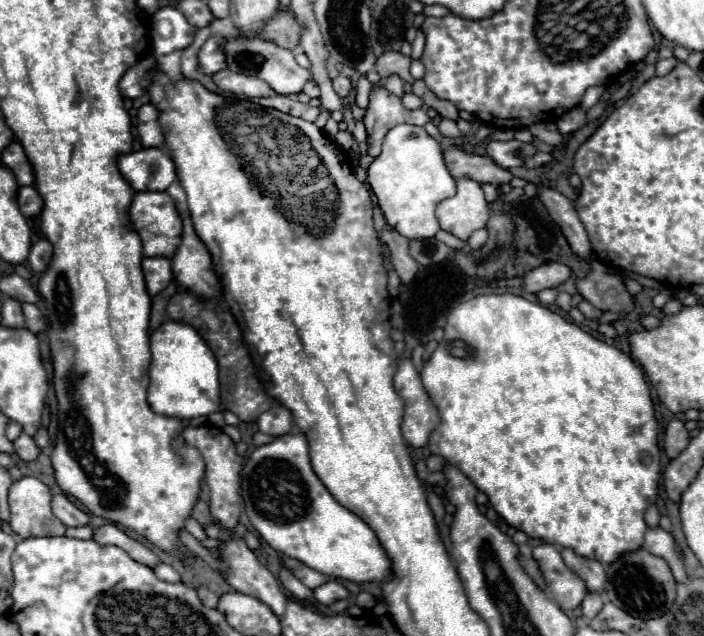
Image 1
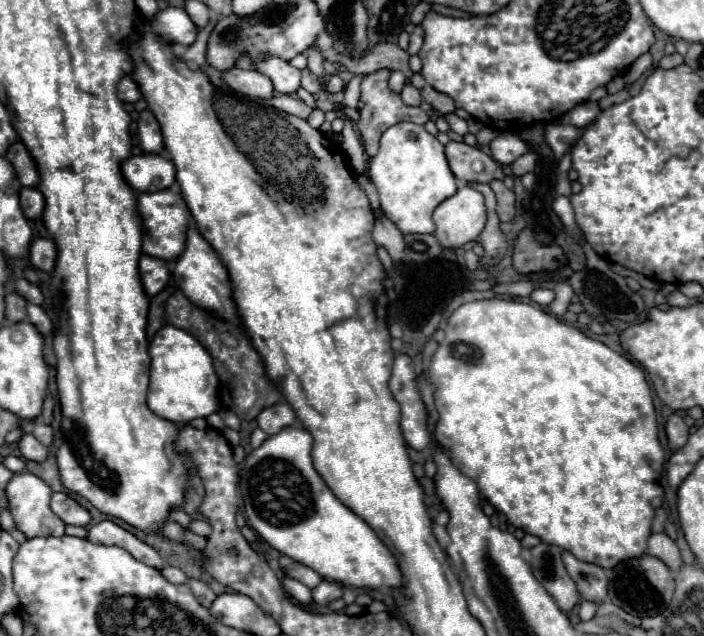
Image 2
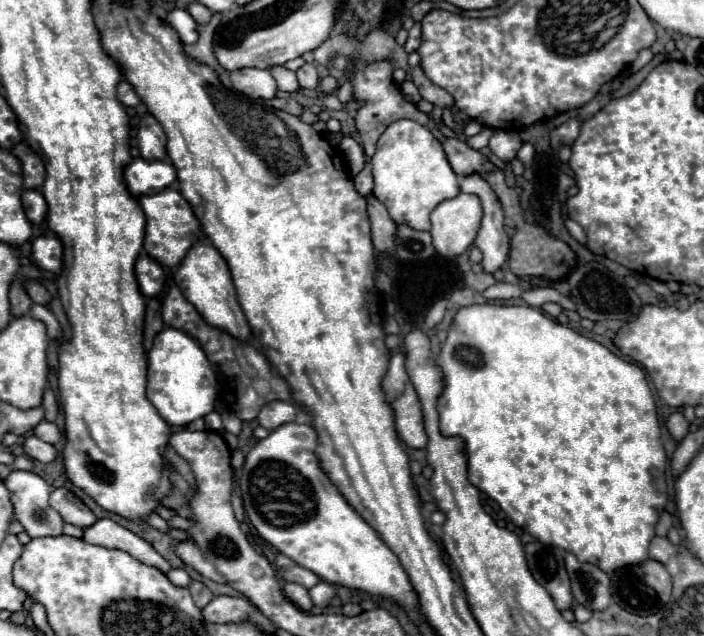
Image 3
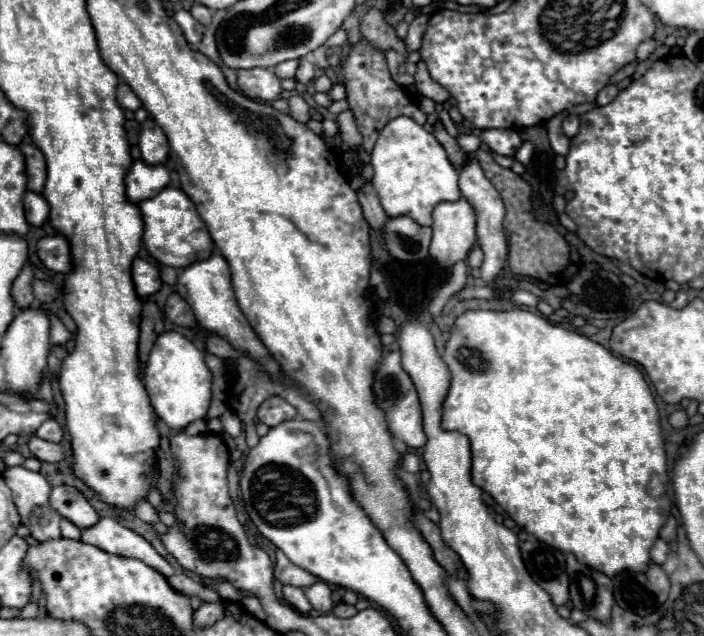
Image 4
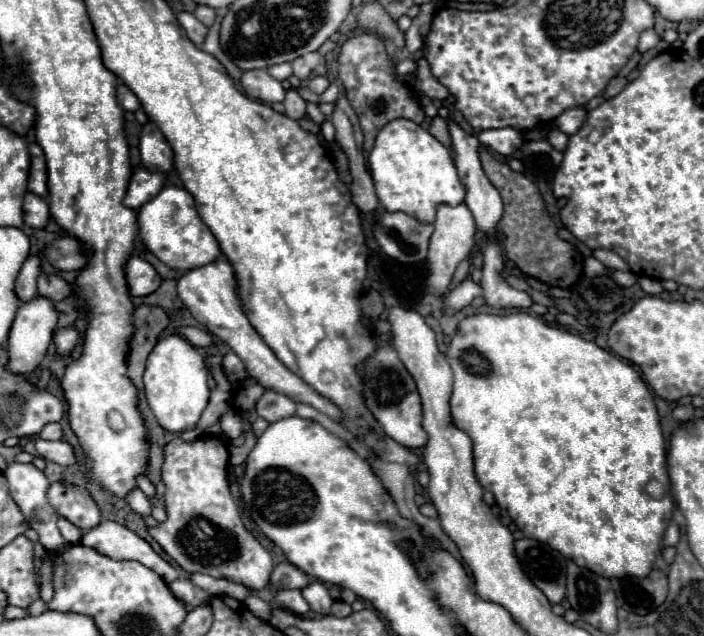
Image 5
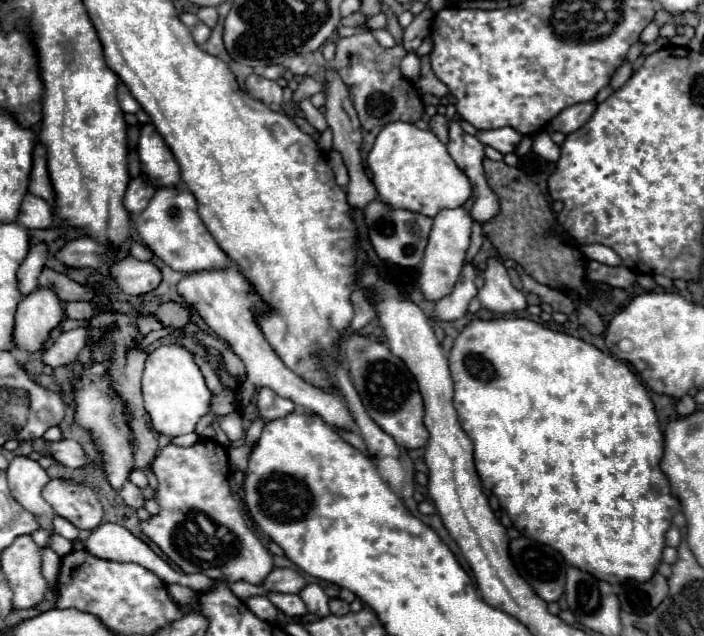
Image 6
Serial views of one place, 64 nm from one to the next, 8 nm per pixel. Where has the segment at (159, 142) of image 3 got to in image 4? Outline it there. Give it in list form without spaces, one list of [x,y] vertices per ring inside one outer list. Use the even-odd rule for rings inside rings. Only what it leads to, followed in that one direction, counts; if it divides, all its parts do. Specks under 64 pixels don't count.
[[[148,118],[142,124],[140,152],[142,152],[142,160],[152,166],[166,164],[166,160],[168,160],[168,152],[170,152],[168,140],[166,140],[164,132],[160,130],[160,126],[152,118]]]

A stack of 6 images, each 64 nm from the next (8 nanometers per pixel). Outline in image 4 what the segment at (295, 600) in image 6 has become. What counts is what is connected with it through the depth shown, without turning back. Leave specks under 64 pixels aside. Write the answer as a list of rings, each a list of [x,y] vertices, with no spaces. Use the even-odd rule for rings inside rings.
[[[284,586],[284,588],[282,588],[282,598],[286,600],[288,606],[292,606],[294,610],[298,610],[300,614],[308,614],[310,608],[312,608],[310,602],[306,600],[302,588],[296,588],[296,586]]]

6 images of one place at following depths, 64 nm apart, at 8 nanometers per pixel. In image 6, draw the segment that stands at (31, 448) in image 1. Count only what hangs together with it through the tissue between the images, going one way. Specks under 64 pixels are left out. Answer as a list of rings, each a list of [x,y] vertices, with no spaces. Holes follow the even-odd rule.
[[[58,440],[46,444],[46,454],[60,460],[60,464],[68,468],[82,468],[86,464],[86,454],[76,440]]]

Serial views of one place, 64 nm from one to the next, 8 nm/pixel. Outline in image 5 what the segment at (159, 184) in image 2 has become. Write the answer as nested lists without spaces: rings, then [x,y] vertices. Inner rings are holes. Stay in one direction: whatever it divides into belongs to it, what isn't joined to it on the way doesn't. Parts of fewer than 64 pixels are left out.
[[[136,168],[124,198],[124,204],[132,210],[140,210],[140,206],[144,206],[148,200],[152,200],[160,188],[164,186],[166,176],[160,172],[150,172],[146,168]]]

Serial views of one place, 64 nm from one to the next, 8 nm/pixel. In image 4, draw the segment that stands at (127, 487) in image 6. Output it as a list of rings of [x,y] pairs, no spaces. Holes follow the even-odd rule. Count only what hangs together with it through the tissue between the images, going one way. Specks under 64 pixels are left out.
[[[138,500],[138,504],[134,506],[134,512],[136,512],[136,516],[138,516],[140,520],[144,520],[144,522],[148,522],[148,524],[158,522],[158,514],[156,514],[156,510],[150,506],[148,500]]]

